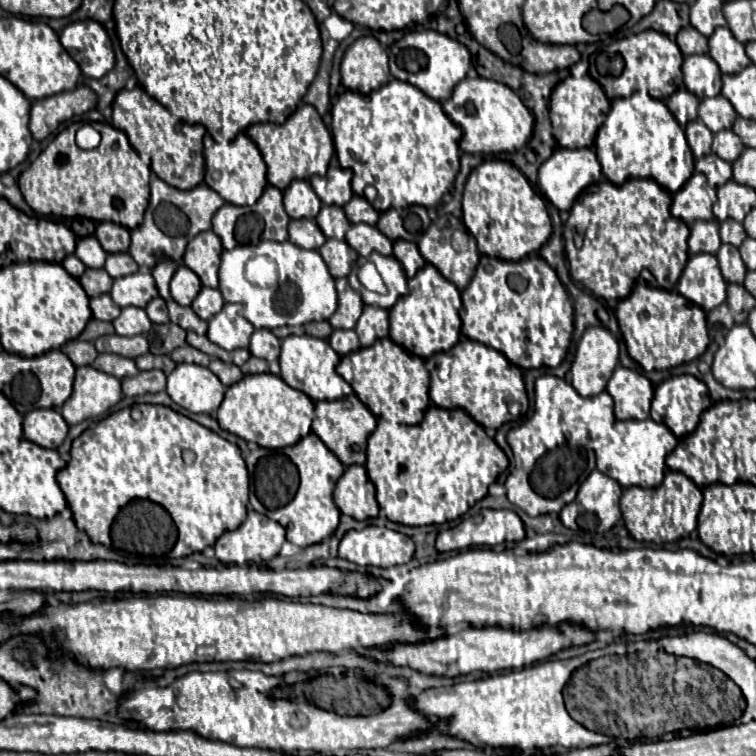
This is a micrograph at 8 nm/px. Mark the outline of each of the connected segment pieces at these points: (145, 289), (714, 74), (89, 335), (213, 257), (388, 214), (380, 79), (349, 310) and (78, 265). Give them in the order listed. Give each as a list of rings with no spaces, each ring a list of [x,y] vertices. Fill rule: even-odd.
[[[136,272],[124,278],[116,278],[110,296],[120,308],[144,308],[152,298],[158,296],[158,290],[150,272]]]
[[[696,54],[692,58],[684,58],[682,72],[688,92],[696,94],[698,100],[720,94],[722,72],[708,54]]]
[[[92,318],[92,320],[88,322],[88,326],[84,328],[84,334],[80,334],[80,340],[94,342],[96,338],[106,336],[106,334],[114,334],[114,326],[112,326],[110,322],[102,322],[102,320]]]
[[[208,230],[204,234],[198,234],[192,242],[188,242],[184,264],[200,278],[202,286],[218,288],[220,254],[222,254],[222,242],[212,230]]]
[[[386,210],[380,214],[380,220],[376,224],[376,228],[390,240],[414,240],[414,236],[410,232],[406,232],[404,222],[400,218],[400,214],[396,210]]]
[[[364,36],[358,38],[344,54],[340,64],[342,84],[358,94],[370,94],[390,80],[388,54],[382,44]]]
[[[346,278],[336,280],[336,290],[338,290],[338,310],[336,314],[330,316],[328,322],[332,328],[354,328],[364,308],[362,298],[358,292],[350,288]]]
[[[70,254],[68,258],[64,258],[62,266],[64,266],[64,270],[68,270],[68,274],[72,274],[74,278],[80,278],[80,276],[84,274],[84,270],[86,270],[86,266],[84,266],[74,254]]]

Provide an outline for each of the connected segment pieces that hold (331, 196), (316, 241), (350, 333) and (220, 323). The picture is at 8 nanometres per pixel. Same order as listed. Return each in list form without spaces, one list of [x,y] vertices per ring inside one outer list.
[[[332,166],[332,168],[328,168],[328,174],[324,178],[322,176],[312,176],[310,184],[316,190],[318,198],[322,200],[322,204],[326,204],[326,206],[330,206],[330,204],[344,206],[354,196],[350,180],[352,180],[350,170]]]
[[[306,218],[290,220],[288,234],[290,234],[292,244],[306,248],[306,250],[318,250],[326,242],[326,236],[318,228],[318,224],[314,220],[306,220]]]
[[[334,330],[328,338],[330,346],[340,354],[340,356],[346,356],[354,350],[360,348],[360,342],[358,342],[358,334],[354,330]]]
[[[224,304],[224,308],[208,320],[208,340],[224,350],[248,348],[254,326],[242,316],[240,304]]]

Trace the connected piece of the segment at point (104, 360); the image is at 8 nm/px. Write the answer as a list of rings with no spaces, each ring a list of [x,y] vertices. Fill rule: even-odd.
[[[98,354],[96,362],[92,364],[96,370],[100,372],[106,372],[106,374],[112,374],[116,376],[118,380],[122,378],[128,378],[128,376],[136,376],[140,370],[136,368],[134,360],[130,358],[124,358],[124,356],[118,356],[118,354]]]

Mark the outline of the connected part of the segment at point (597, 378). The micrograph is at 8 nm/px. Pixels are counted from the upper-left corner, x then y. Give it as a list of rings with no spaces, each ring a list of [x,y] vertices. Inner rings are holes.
[[[592,326],[588,328],[576,348],[576,358],[570,368],[570,384],[576,388],[580,396],[594,396],[600,394],[606,388],[608,378],[612,376],[614,368],[618,366],[618,342],[612,336],[608,328],[602,326]]]

